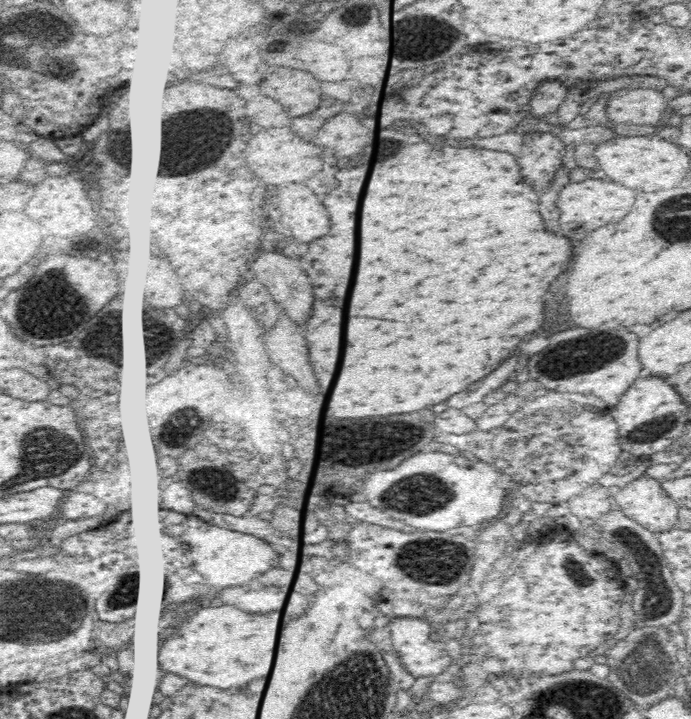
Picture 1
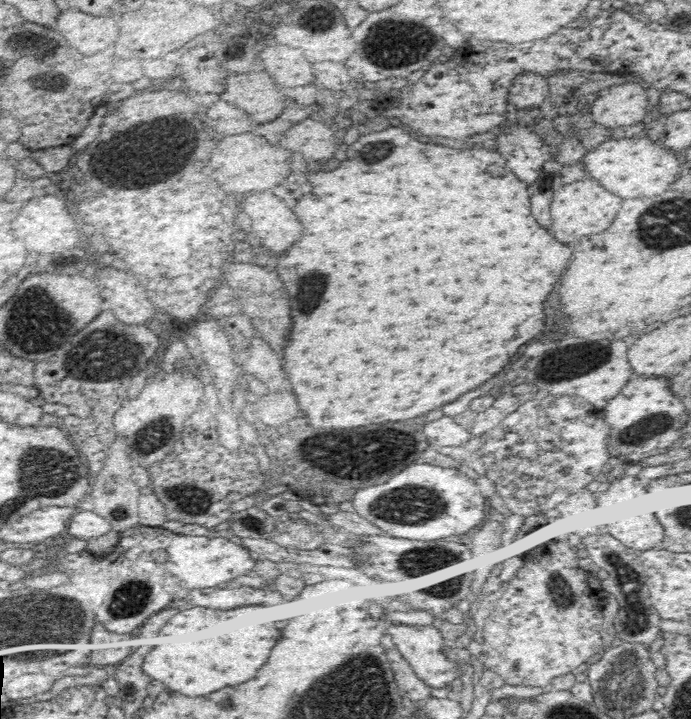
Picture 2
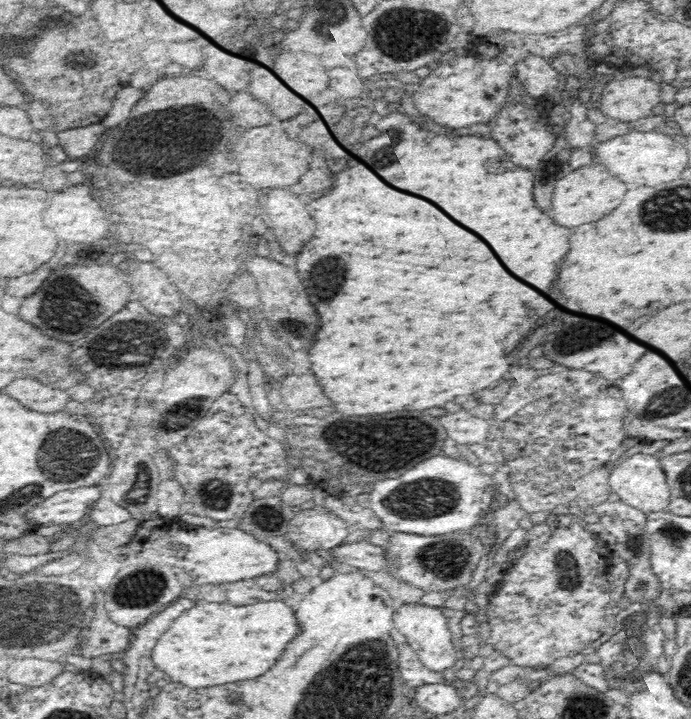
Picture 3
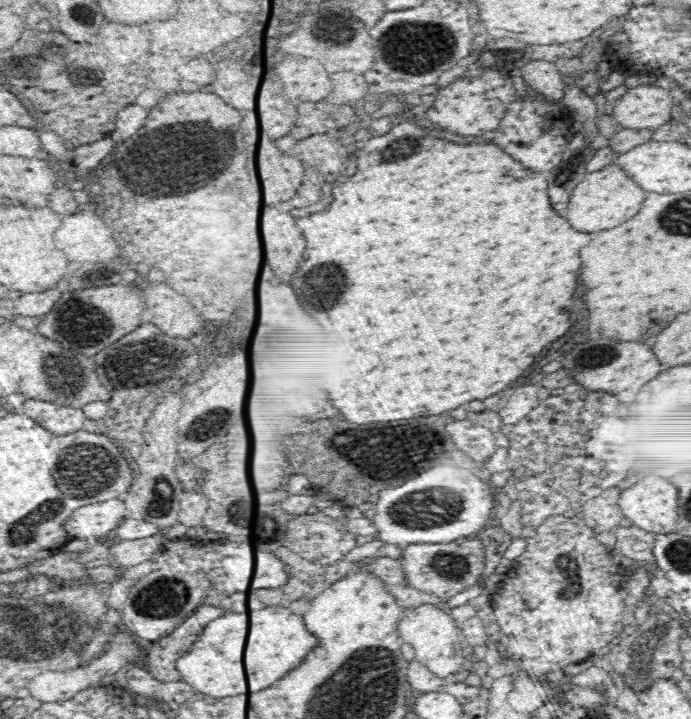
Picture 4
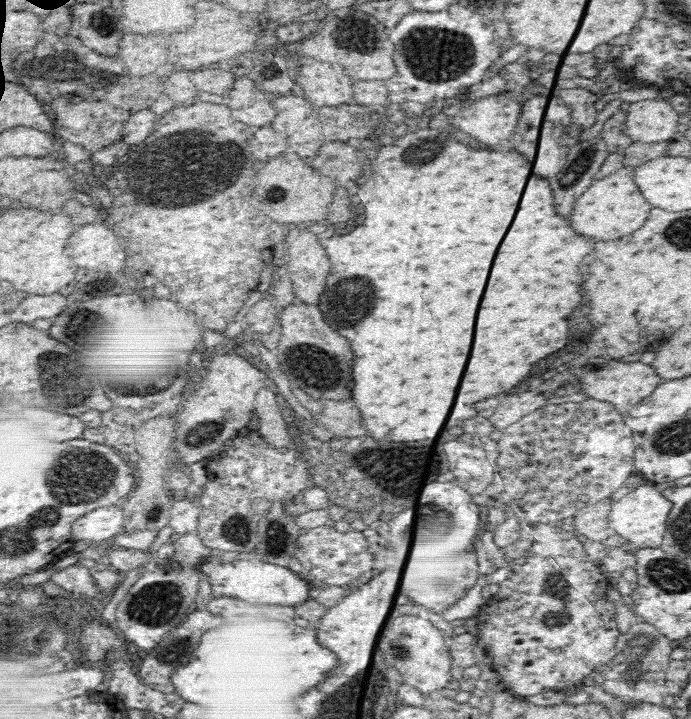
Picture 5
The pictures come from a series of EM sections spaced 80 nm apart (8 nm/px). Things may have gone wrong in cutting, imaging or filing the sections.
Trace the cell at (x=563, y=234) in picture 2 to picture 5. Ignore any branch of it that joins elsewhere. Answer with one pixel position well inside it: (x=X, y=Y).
(x=614, y=207)

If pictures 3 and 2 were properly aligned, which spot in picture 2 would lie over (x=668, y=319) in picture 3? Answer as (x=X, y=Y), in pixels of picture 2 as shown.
(x=670, y=328)

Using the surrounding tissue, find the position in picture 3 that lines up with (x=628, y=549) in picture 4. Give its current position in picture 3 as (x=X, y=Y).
(x=616, y=526)

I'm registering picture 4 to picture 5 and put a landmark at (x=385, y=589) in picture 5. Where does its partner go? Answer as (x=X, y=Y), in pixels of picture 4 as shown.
(x=373, y=566)

